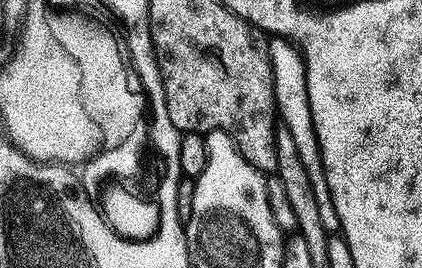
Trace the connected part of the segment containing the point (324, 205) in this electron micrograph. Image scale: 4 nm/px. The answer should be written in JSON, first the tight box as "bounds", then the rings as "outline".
{"bounds":[268,37,340,233],"outline":[[[279,37],[268,43],[268,56],[272,62],[272,84],[276,94],[276,109],[278,119],[289,131],[294,139],[294,146],[298,149],[298,157],[302,157],[302,165],[306,165],[306,173],[310,177],[310,185],[314,189],[314,201],[318,201],[318,214],[322,217],[322,225],[329,233],[340,231],[338,213],[334,209],[334,201],[330,197],[330,189],[326,185],[326,173],[320,160],[320,146],[314,133],[314,121],[310,113],[308,100],[308,68],[301,48],[295,43]]]}

